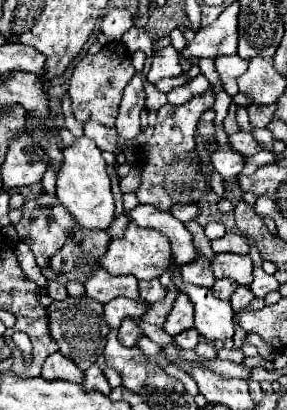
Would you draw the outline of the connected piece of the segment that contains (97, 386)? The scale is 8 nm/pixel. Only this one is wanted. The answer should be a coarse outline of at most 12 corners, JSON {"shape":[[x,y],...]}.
{"shape":[[99,366],[85,372],[83,386],[87,390],[111,392],[107,378]]}

